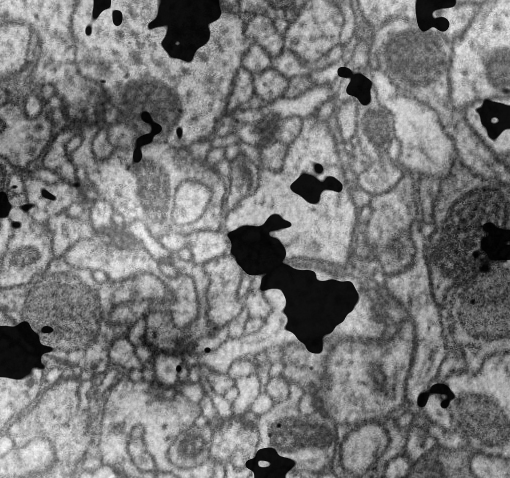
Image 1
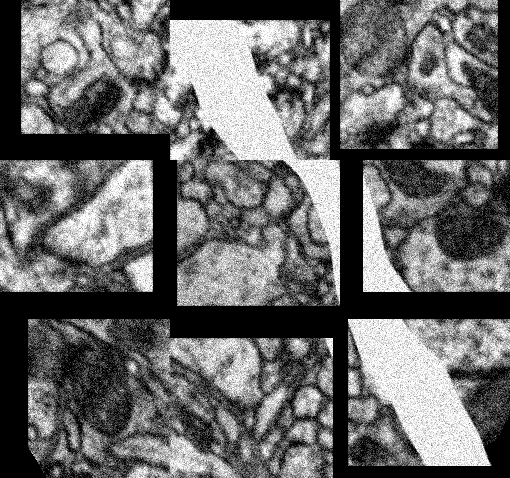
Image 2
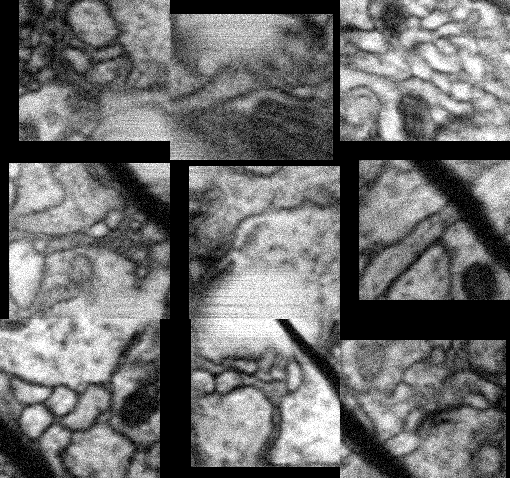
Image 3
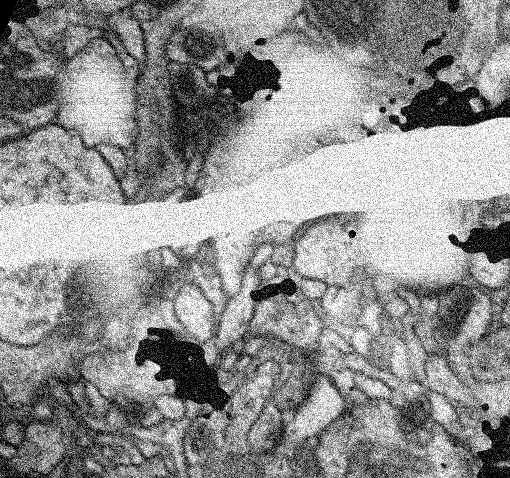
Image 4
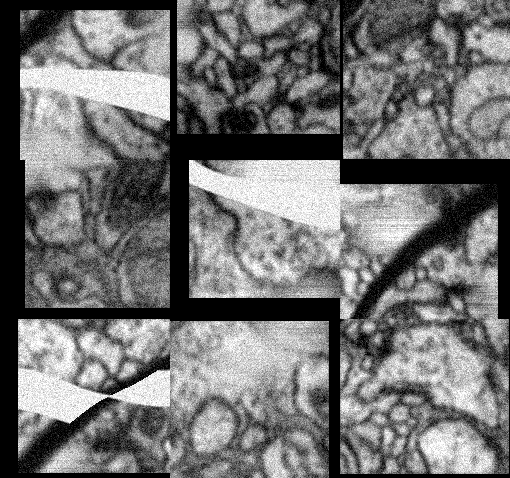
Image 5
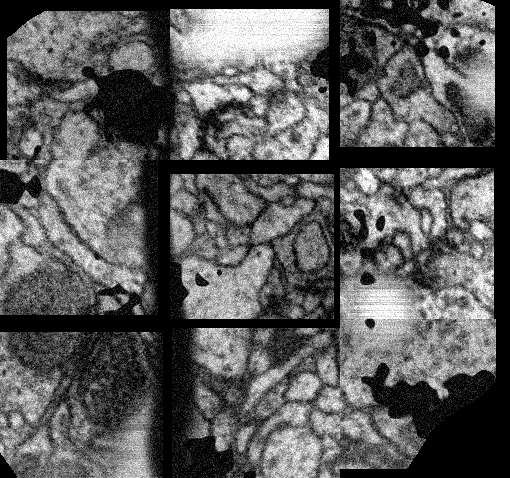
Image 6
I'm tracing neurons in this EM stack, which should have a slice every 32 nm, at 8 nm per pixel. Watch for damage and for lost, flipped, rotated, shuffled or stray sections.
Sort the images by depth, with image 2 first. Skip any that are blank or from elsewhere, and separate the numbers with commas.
2, 1, 6, 3, 4, 5

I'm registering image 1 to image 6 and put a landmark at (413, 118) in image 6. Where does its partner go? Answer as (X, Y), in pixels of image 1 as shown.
(38, 223)

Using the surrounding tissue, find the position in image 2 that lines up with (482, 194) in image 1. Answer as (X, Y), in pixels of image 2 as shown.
(119, 423)

